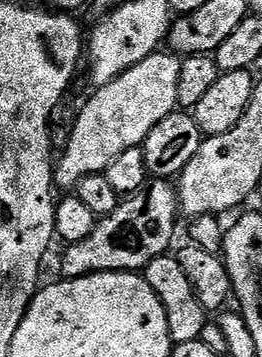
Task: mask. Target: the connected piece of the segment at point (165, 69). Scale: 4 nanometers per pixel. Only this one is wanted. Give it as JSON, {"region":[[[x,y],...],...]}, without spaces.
{"region":[[[161,49],[106,86],[93,90],[88,104],[76,115],[64,156],[59,156],[55,164],[55,186],[75,188],[87,175],[107,172],[108,166],[126,149],[141,146],[150,129],[177,110],[180,64],[175,54]]]}

